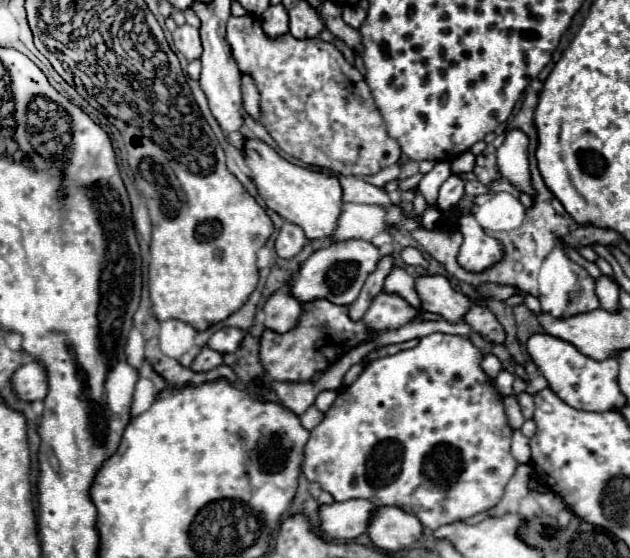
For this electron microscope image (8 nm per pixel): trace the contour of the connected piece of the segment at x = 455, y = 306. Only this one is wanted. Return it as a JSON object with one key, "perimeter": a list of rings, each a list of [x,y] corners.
{"perimeter":[[[425,275],[415,281],[417,293],[421,297],[421,307],[427,313],[435,313],[449,323],[459,323],[471,309],[471,299],[457,293],[447,277]]]}

